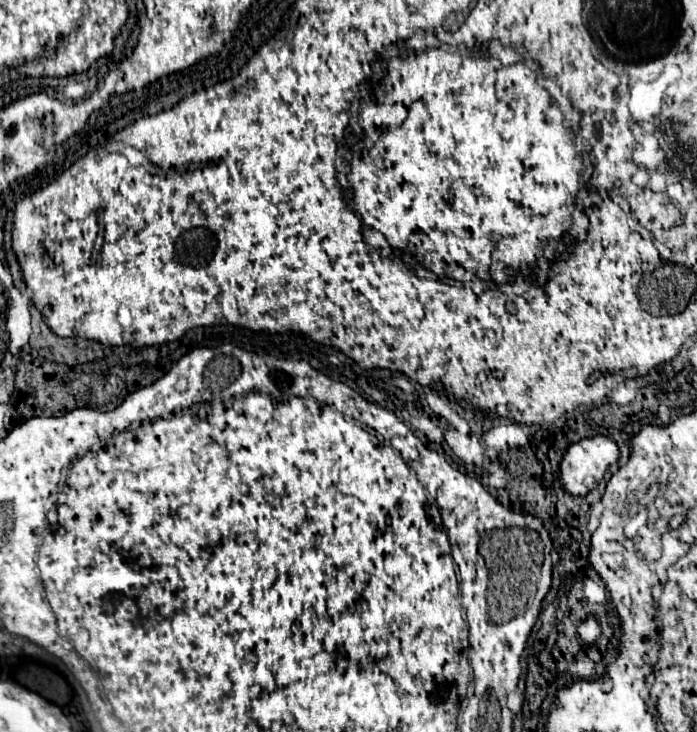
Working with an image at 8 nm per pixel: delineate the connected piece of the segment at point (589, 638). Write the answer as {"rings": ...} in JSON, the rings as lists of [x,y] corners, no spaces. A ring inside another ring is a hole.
{"rings":[[[588,617],[586,621],[582,621],[582,625],[578,627],[578,633],[584,641],[584,647],[590,647],[592,643],[596,643],[596,639],[600,637],[600,625],[594,617]]]}

